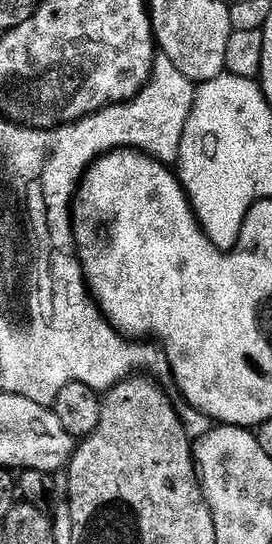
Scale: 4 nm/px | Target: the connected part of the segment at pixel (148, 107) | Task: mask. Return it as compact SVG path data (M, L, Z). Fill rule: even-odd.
M161 53L154 58L151 76L135 97L120 103L110 103L94 113L56 128L55 149L62 163L49 159L37 169L37 197L41 200L37 213L41 216L42 231L49 233L52 229L65 231L70 228L71 206L78 193L78 186L97 158L118 149L132 149L155 161L176 162L185 124L193 110L194 96L194 82L188 81L183 71L179 71L175 63L171 63L171 59Z

